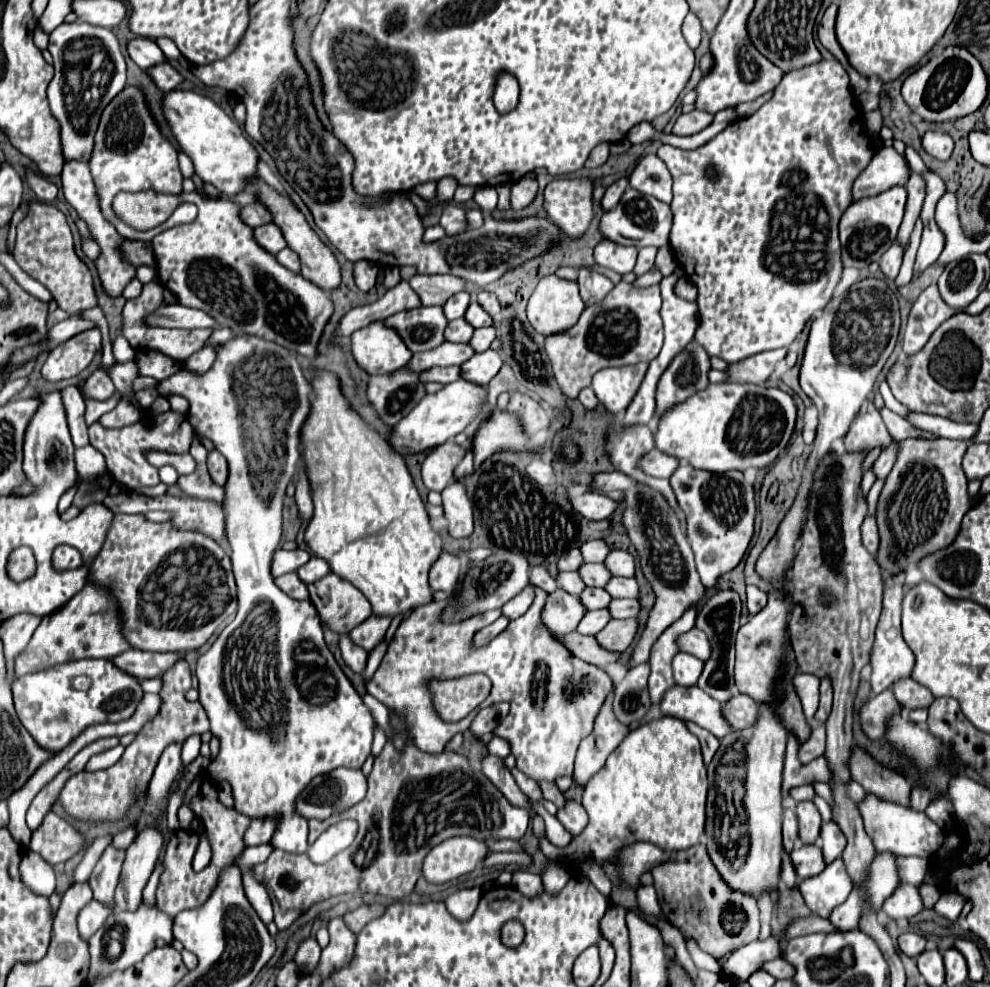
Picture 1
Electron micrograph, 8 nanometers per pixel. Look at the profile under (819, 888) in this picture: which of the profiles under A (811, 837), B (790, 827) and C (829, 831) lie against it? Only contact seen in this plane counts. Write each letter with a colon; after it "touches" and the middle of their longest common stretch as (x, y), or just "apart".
A: apart
B: apart
C: touches (833, 859)

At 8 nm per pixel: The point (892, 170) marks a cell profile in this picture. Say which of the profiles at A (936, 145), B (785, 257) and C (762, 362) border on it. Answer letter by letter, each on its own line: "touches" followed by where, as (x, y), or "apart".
A: apart
B: touches (860, 173)
C: apart

